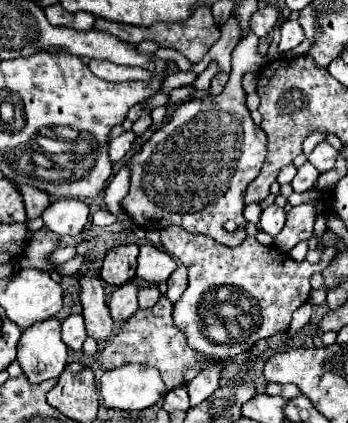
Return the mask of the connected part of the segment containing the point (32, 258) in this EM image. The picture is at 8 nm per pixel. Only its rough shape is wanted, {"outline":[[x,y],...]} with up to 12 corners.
{"outline":[[47,227],[29,241],[21,267],[53,273],[49,255],[59,247]]}

